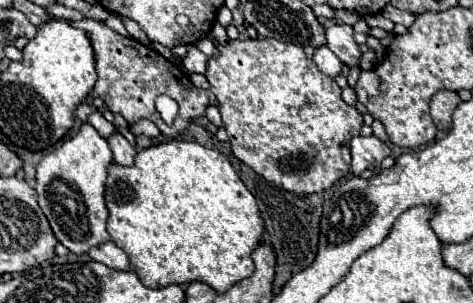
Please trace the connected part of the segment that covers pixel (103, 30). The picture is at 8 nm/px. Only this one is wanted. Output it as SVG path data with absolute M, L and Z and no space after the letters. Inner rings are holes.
M66 20L66 22L72 24L74 28L86 30L90 44L94 48L98 80L96 80L92 96L102 98L104 104L110 108L110 112L122 114L130 126L142 118L148 118L160 128L160 132L164 136L176 138L188 128L190 122L194 122L206 114L206 106L218 106L218 102L210 90L196 88L190 82L190 76L180 66L176 66L174 62L160 56L154 48L148 48L134 38L120 36L118 32L108 28L104 22L96 22L96 20L82 20L82 22ZM160 94L166 94L178 102L178 116L174 118L174 122L170 126L160 118L160 114L154 106L154 100Z

